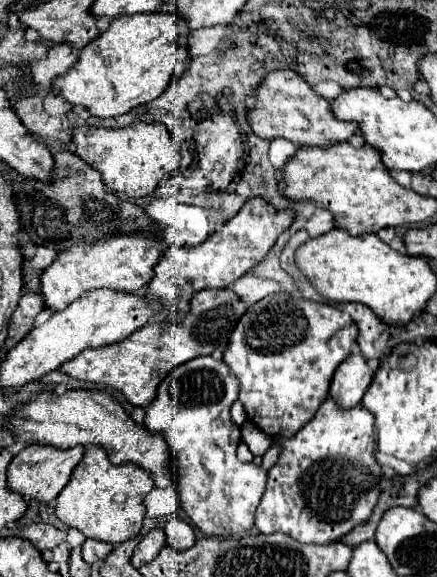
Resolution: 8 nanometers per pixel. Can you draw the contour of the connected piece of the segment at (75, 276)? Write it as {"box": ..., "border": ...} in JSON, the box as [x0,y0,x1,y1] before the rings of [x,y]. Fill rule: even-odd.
{"box":[41,234,163,312],"border":[[[125,234],[125,238],[105,238],[105,242],[97,244],[71,246],[69,250],[59,252],[57,260],[41,274],[43,304],[51,312],[59,312],[83,296],[83,292],[95,288],[139,294],[151,282],[153,266],[159,262],[161,250],[163,246],[159,242],[153,242],[153,238],[139,238],[139,234]]]}

